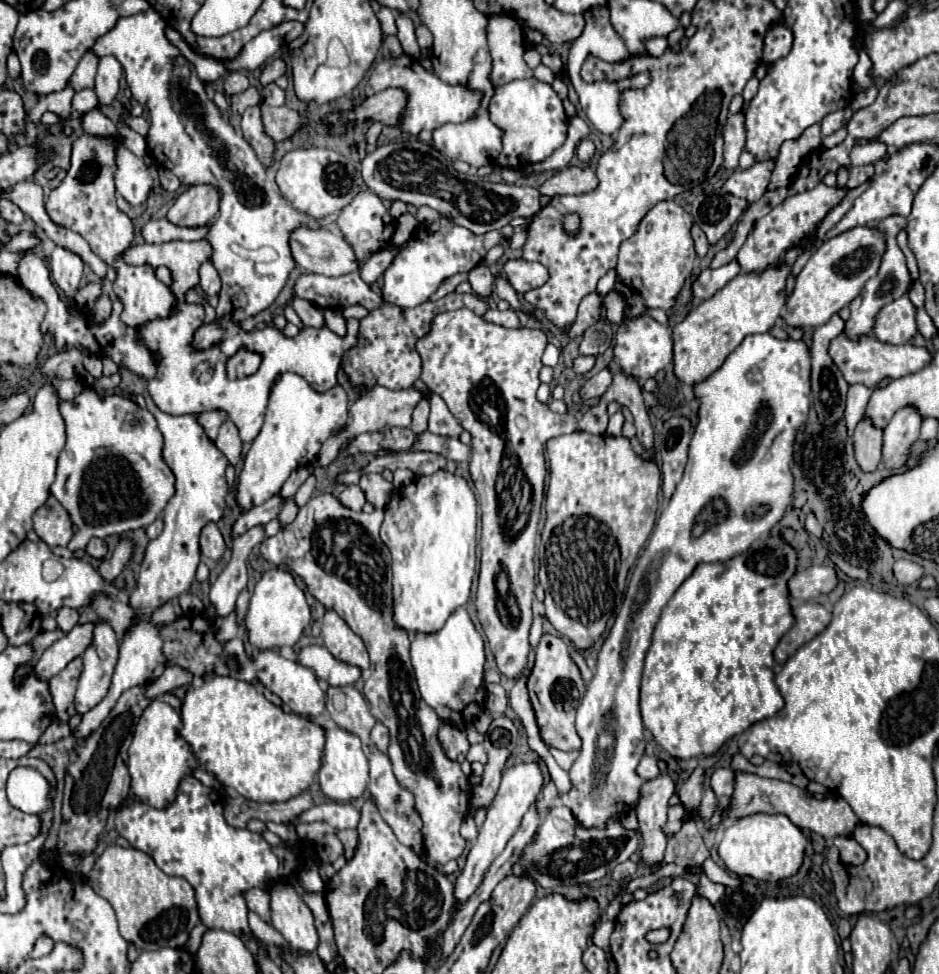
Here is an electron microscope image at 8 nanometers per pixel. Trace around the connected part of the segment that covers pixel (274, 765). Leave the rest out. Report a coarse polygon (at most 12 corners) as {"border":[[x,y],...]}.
{"border":[[254,684],[190,686],[178,734],[222,786],[290,800],[324,730]]}

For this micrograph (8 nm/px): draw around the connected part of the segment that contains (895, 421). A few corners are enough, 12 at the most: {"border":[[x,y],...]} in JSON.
{"border":[[910,404],[884,428],[882,458],[888,468],[906,462],[922,416]]}

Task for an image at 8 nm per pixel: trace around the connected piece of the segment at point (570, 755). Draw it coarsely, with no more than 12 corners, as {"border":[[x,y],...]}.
{"border":[[548,746],[562,770],[568,770],[578,752],[562,752]]}

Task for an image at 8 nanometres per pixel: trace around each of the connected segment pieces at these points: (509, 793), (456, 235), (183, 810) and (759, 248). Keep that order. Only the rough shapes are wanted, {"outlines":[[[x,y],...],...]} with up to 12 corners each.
{"outlines":[[[538,762],[502,772],[456,880],[458,904],[480,886],[544,786]],[[440,218],[384,272],[384,302],[426,302],[470,272],[512,226],[478,236]],[[196,778],[162,810],[136,798],[116,830],[192,884],[208,928],[250,934],[244,892],[278,858],[226,824]],[[820,182],[760,218],[738,252],[744,274],[780,266],[846,196]]]}

